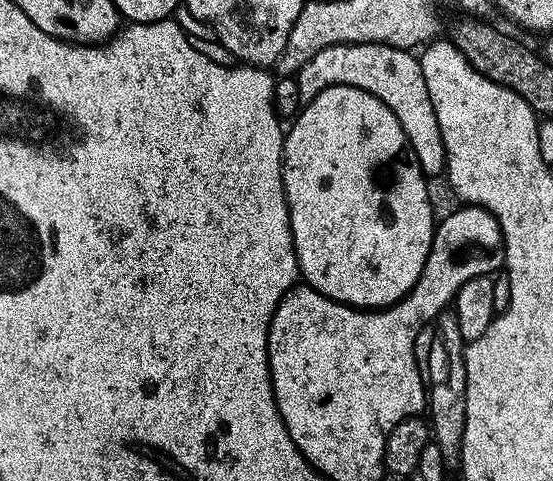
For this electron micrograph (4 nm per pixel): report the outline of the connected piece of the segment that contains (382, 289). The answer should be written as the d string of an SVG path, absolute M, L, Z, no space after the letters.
M331 85L307 102L296 113L291 122L292 130L287 130L282 141L282 176L284 179L284 195L288 198L288 218L292 228L292 242L296 248L296 263L301 278L312 288L317 289L332 301L341 305L350 305L365 311L386 309L401 301L416 285L416 280L422 275L422 267L426 263L428 253L432 249L432 234L434 232L434 217L432 221L432 201L428 198L428 185L424 172L412 153L412 145L406 139L394 111L382 103L374 95L349 85Z

